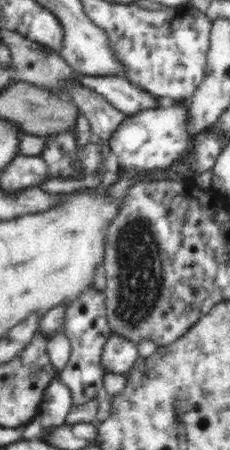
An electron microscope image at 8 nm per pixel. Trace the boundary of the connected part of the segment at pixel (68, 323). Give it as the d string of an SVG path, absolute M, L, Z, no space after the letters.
M92 285L65 310L61 332L71 342L71 355L67 365L58 372L58 378L70 389L72 405L83 405L93 398L100 398L103 394L105 370L101 364L101 353L103 353L103 346L107 343L108 337L112 334L105 305L105 292L97 291Z

